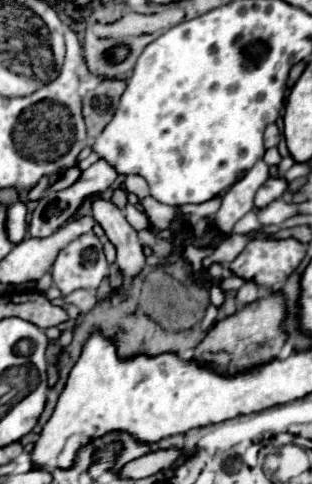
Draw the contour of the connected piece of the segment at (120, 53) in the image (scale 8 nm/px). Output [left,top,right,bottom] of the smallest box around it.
[103,44,129,64]

